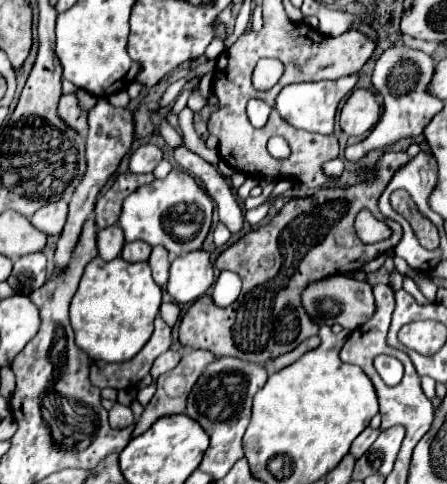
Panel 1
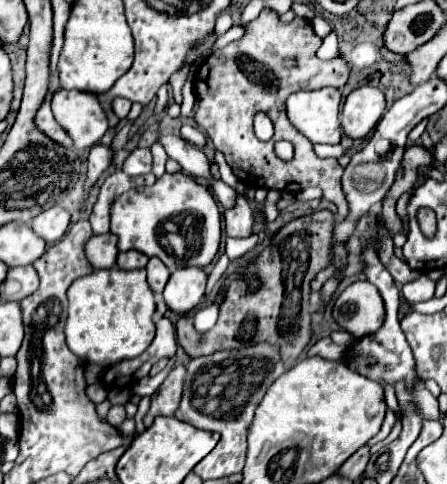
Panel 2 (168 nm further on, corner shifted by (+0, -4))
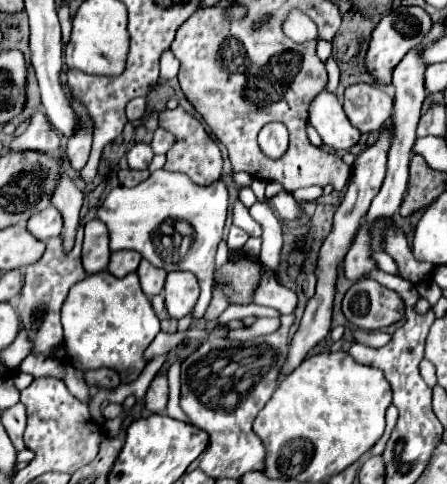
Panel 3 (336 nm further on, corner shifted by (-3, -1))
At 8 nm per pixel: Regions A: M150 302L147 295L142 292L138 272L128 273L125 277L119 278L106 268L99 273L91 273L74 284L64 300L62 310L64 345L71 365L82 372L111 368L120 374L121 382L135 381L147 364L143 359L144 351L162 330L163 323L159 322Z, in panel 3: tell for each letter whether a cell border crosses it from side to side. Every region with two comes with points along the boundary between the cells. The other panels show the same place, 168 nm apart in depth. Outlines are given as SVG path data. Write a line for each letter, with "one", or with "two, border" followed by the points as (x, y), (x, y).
A: one

